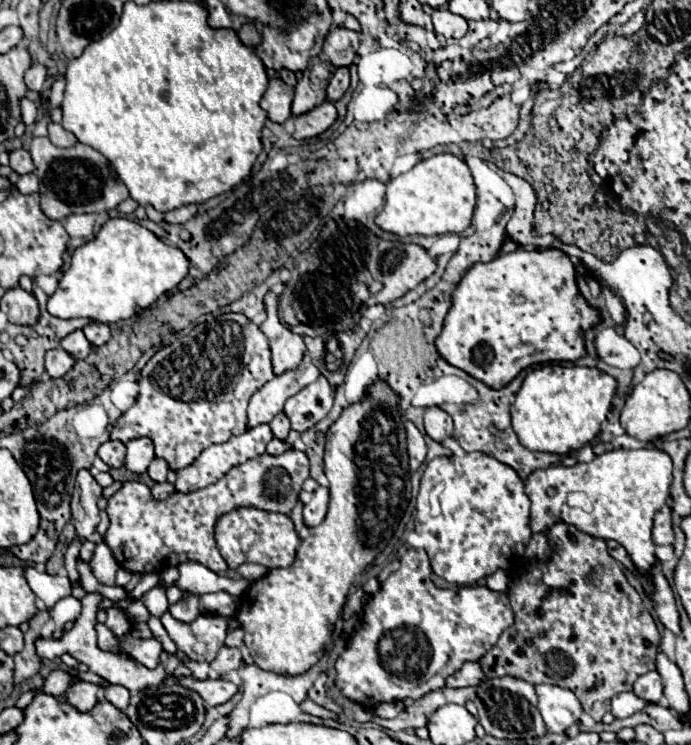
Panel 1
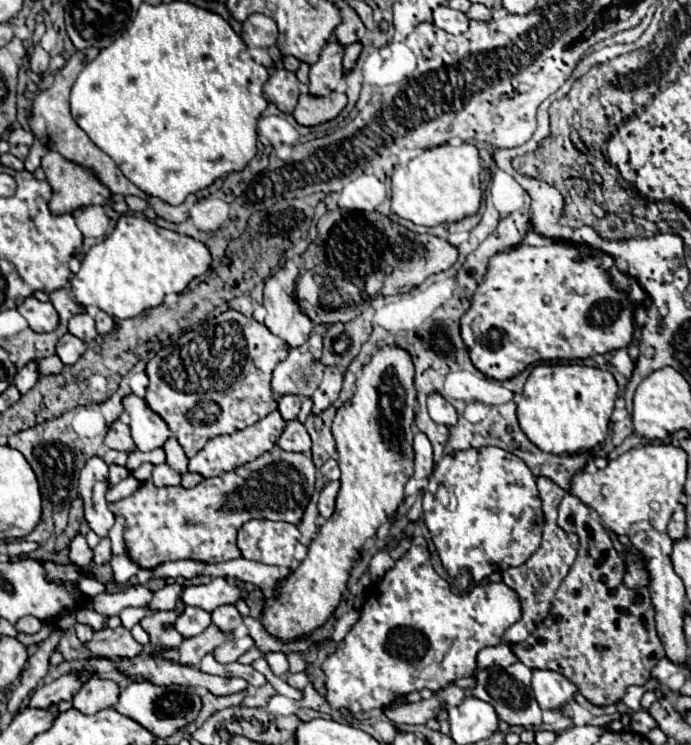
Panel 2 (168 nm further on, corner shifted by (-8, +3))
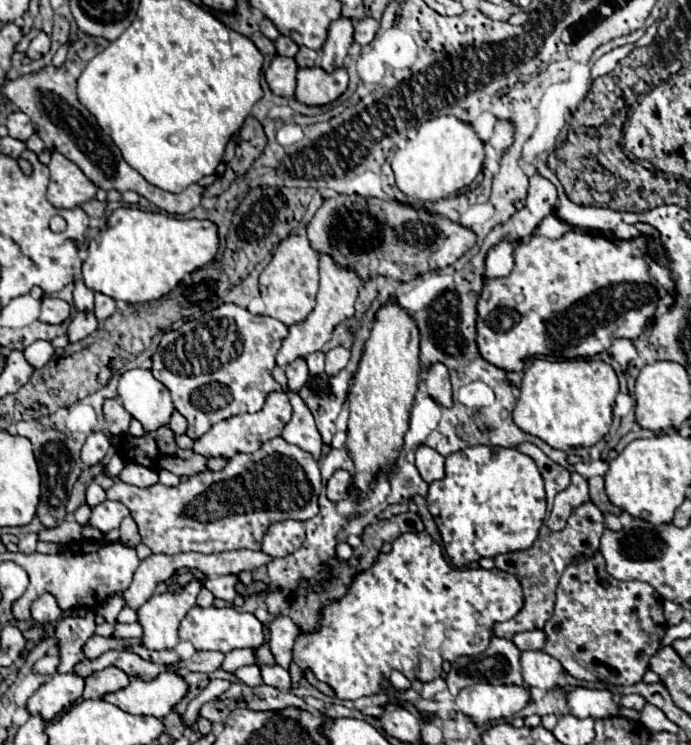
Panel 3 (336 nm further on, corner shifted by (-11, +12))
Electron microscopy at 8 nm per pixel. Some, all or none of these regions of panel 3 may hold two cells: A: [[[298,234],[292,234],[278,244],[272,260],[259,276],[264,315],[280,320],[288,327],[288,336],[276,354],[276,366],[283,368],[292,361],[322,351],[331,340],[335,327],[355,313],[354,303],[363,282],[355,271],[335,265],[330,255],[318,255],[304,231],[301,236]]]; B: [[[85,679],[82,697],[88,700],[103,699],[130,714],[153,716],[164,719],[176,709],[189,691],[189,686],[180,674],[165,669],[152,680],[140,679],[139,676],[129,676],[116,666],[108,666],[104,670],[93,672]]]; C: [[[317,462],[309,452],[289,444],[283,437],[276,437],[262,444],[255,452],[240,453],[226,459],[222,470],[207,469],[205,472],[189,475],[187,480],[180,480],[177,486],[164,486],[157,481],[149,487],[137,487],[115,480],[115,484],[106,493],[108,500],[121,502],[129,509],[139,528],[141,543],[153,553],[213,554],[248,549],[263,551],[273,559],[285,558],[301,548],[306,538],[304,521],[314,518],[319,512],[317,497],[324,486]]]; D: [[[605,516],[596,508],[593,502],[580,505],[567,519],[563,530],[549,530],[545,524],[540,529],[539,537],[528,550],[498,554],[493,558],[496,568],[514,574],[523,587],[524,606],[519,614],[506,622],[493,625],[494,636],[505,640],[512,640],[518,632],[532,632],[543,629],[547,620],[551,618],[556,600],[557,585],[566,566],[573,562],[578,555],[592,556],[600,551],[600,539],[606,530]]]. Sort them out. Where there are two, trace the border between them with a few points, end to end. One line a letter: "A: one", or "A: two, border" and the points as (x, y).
A: two, border (318, 255), (319, 286), (315, 297), (315, 304), (305, 319), (287, 326)
B: two, border (129, 676), (128, 684), (125, 687), (109, 692), (101, 698)
C: two, border (303, 522), (298, 519), (288, 518), (272, 523), (262, 535), (262, 550)
D: one

